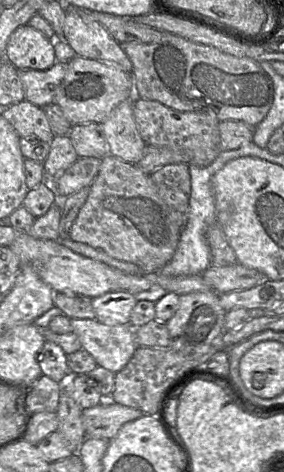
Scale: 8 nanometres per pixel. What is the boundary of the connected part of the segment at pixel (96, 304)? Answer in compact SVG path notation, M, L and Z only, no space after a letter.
M125 291L105 293L92 299L96 320L108 326L130 325L131 311L137 301Z

